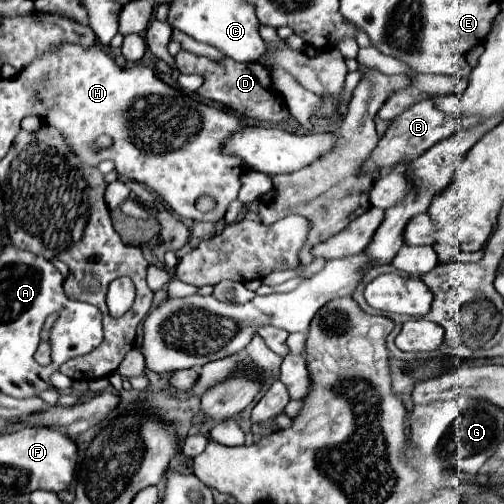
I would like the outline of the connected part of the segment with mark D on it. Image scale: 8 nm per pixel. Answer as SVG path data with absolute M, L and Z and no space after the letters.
M179 51L177 67L181 73L195 73L205 79L203 85L197 89L199 97L221 103L221 105L237 111L245 119L253 119L259 123L273 123L273 125L291 119L291 113L289 113L283 97L273 87L269 69L265 65L261 65L259 61L237 63L231 57L223 57L221 61L213 61L209 57L201 57L201 55L195 55L189 51Z

